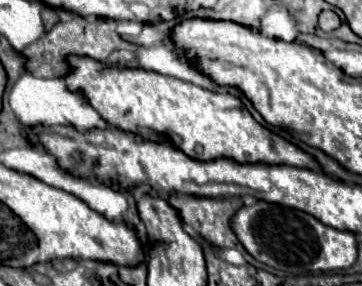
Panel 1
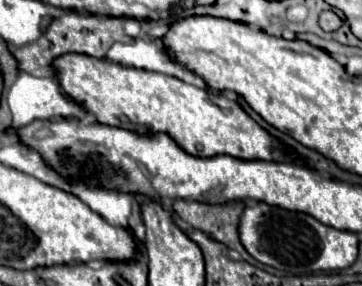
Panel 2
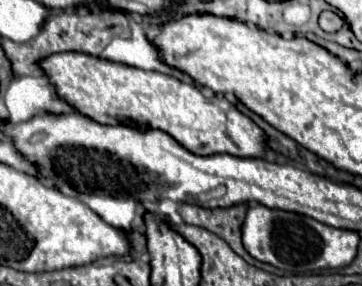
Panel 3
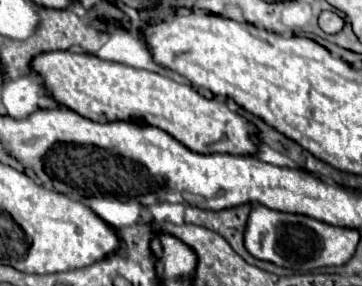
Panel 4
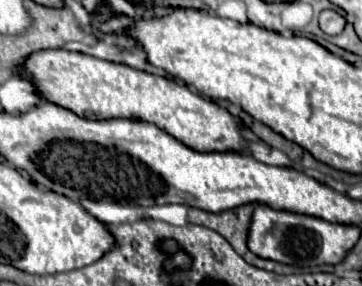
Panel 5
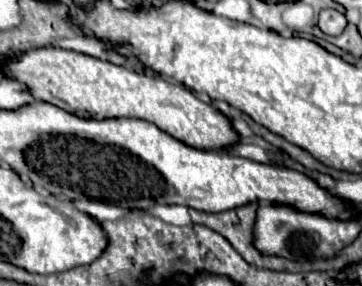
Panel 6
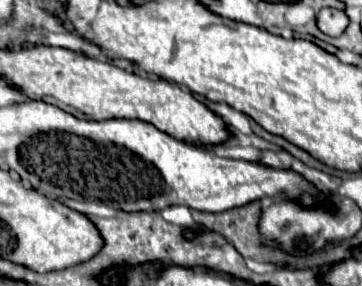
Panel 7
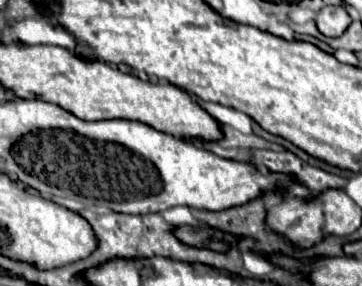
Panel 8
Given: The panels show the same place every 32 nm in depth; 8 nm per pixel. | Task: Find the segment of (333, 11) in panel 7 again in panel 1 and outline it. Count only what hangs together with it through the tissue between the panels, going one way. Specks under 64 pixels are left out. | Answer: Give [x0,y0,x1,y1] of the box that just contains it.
[320,10,342,32]

